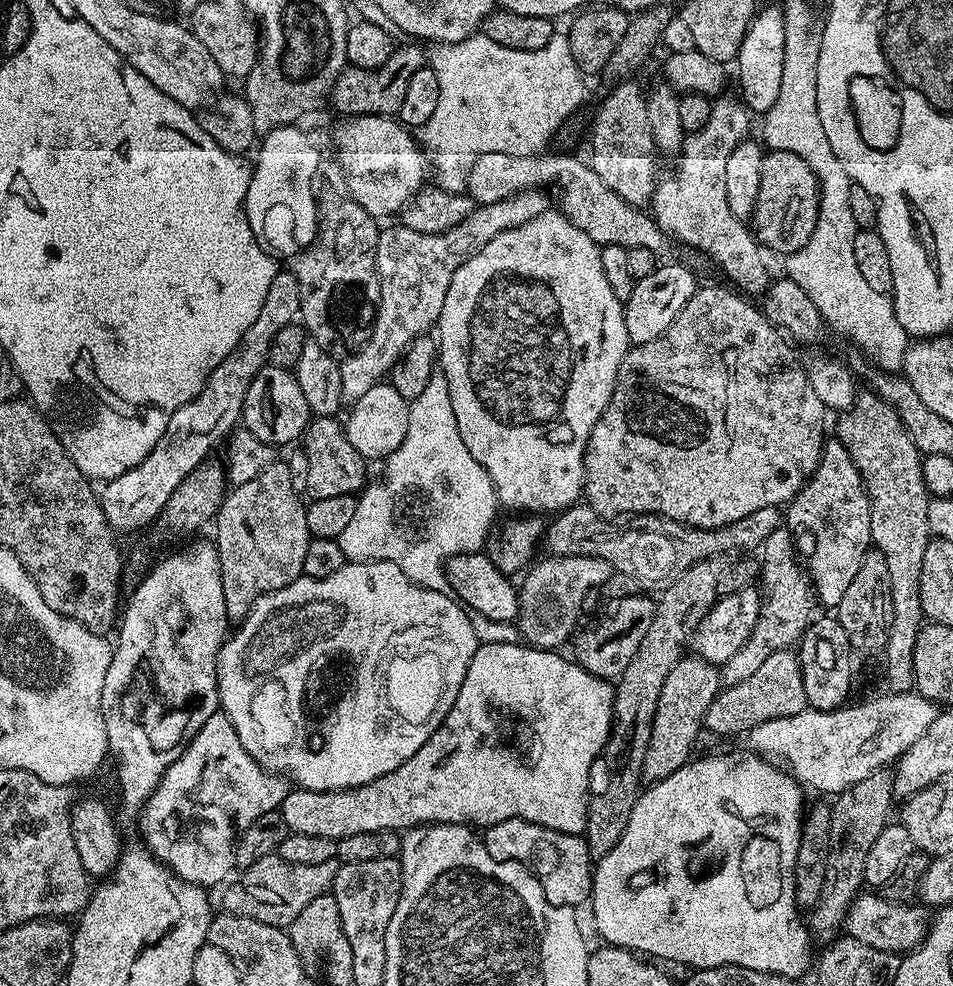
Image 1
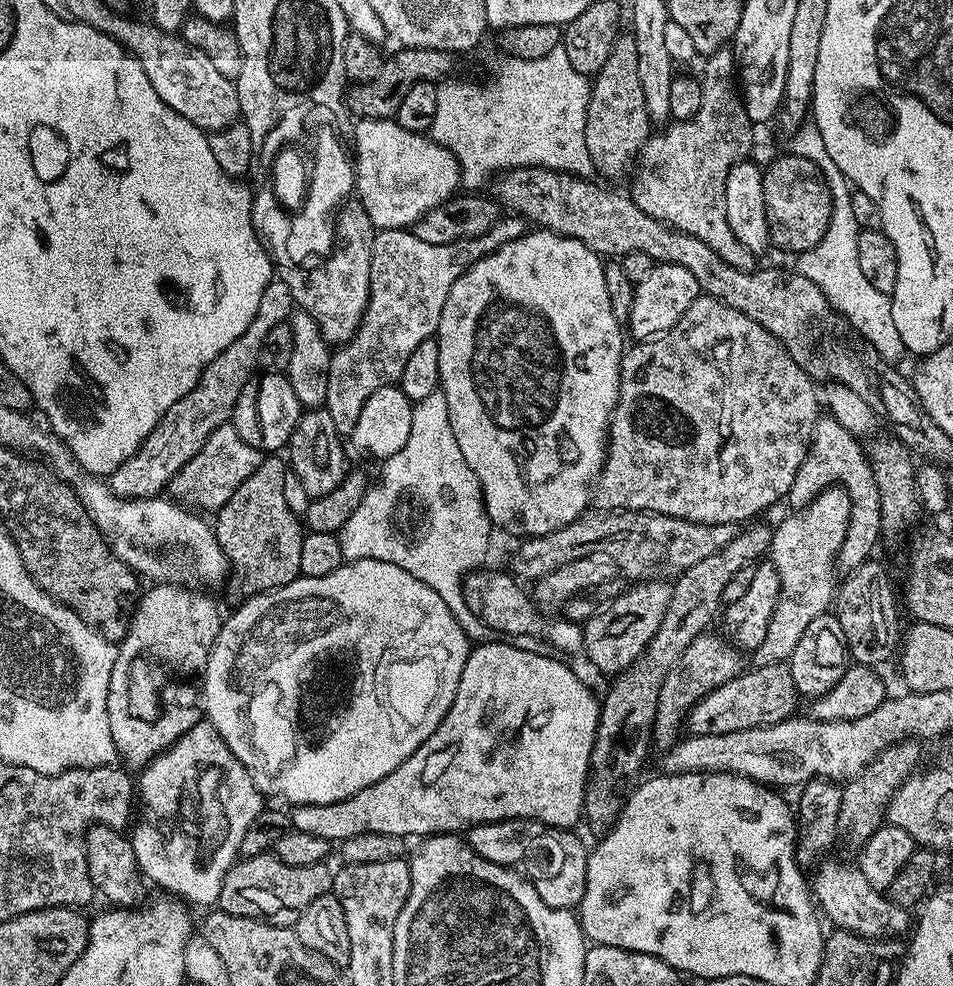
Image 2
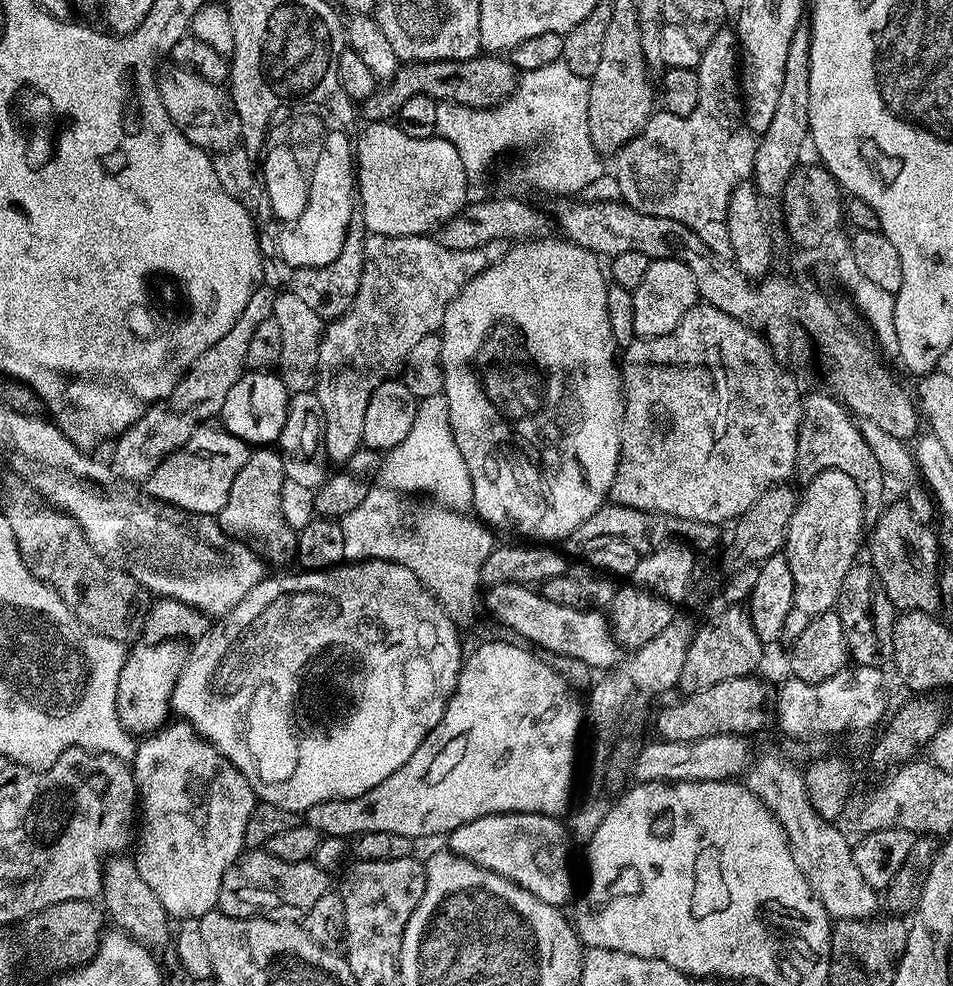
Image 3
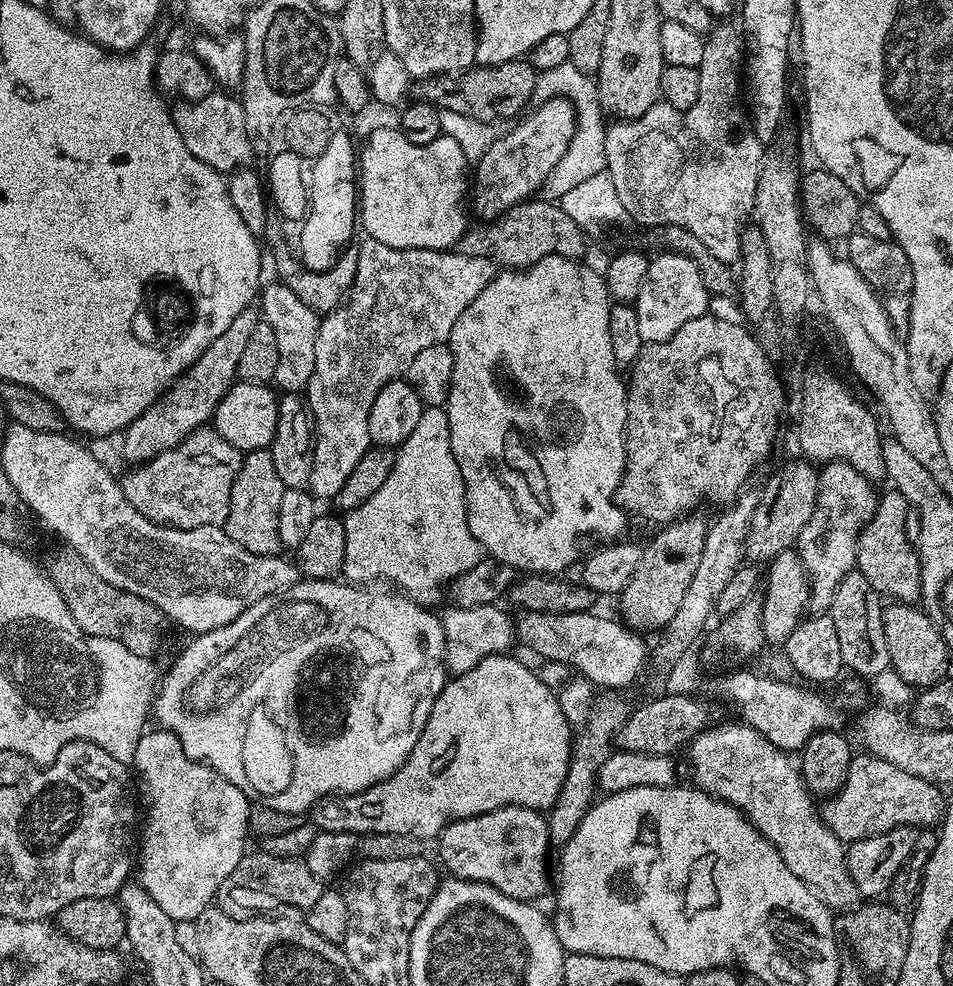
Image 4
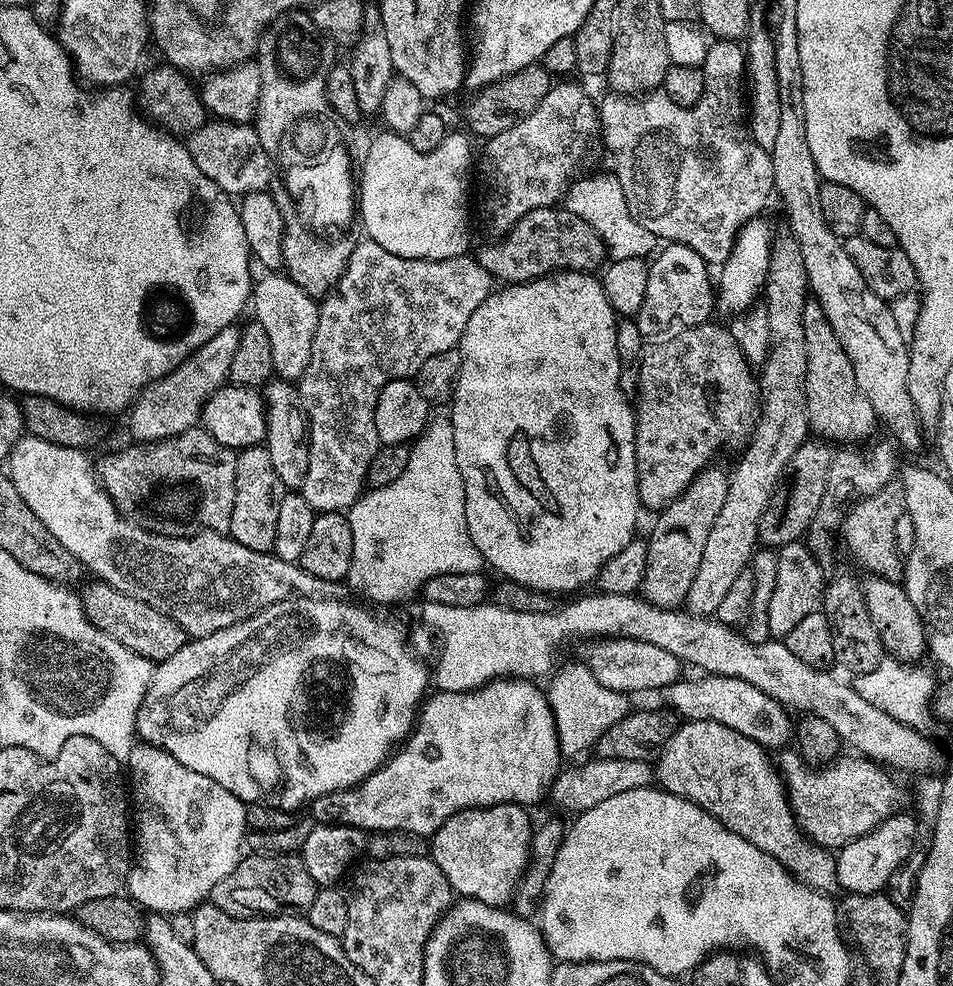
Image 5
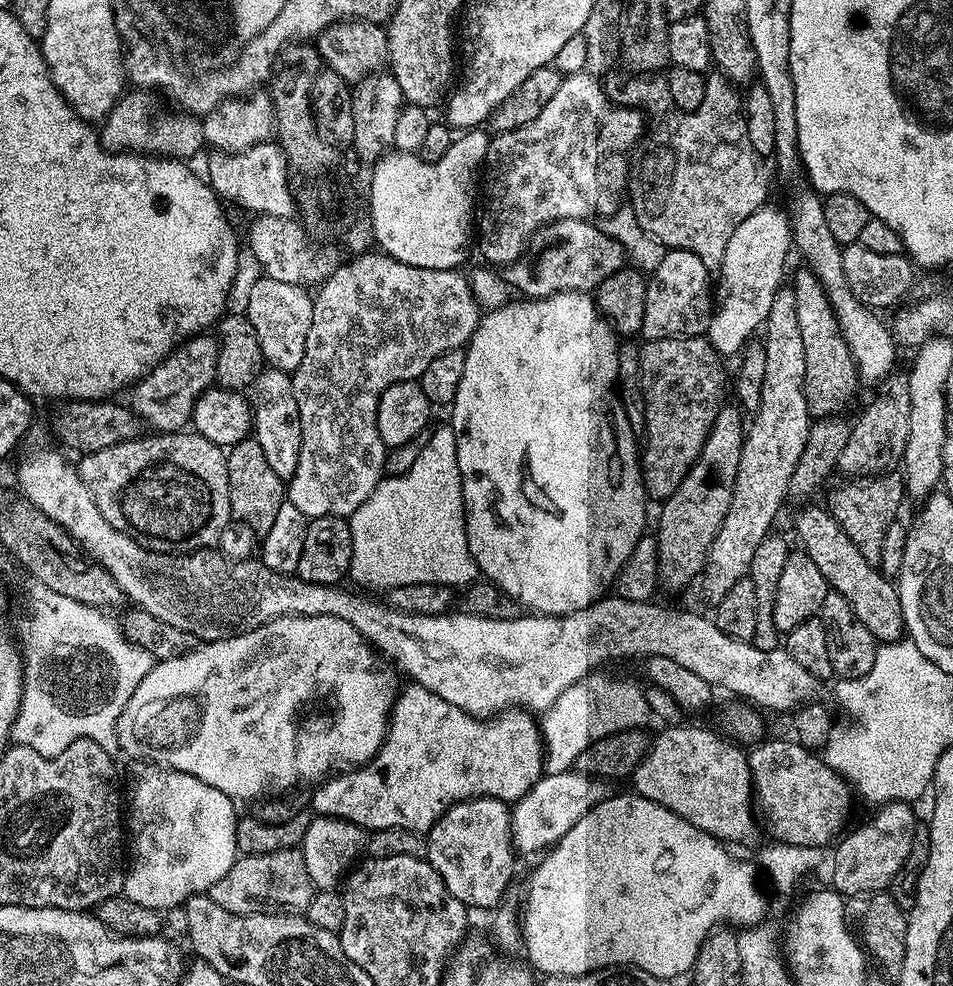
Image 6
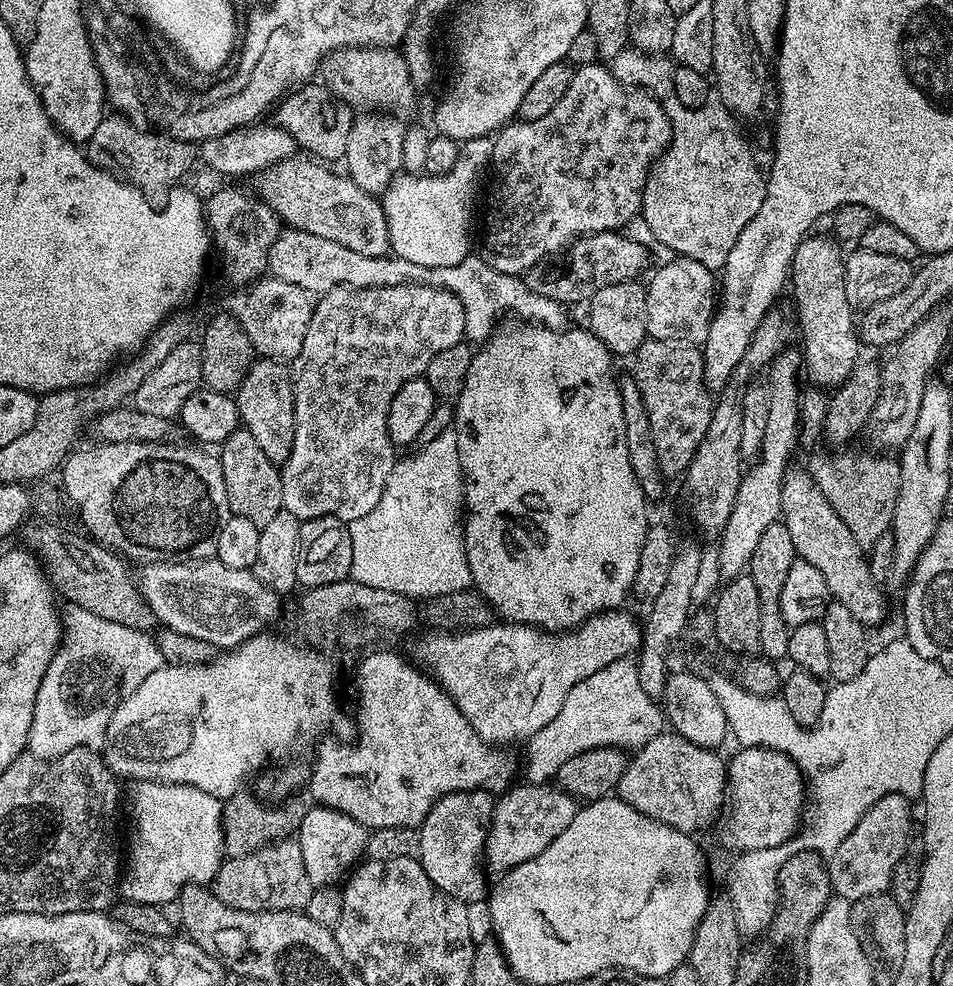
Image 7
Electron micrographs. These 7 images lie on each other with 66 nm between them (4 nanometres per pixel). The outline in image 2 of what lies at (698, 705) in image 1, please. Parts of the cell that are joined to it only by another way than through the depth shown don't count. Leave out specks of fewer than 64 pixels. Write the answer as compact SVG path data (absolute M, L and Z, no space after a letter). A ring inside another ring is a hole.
M712 635L696 636L694 642L690 642L690 646L682 650L682 658L678 658L678 662L666 674L662 690L658 690L658 710L652 727L652 742L657 749L660 747L660 750L667 750L681 739L682 725L696 703L718 686L730 682L742 671L741 649L726 642L723 635L720 635L721 637Z

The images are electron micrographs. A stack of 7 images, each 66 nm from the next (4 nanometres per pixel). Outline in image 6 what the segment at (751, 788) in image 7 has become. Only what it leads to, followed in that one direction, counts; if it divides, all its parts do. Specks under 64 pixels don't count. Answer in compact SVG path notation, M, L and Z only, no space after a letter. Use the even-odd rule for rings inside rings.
M768 738L757 743L751 751L747 758L752 772L754 804L763 827L765 824L773 836L772 840L821 849L828 843L831 845L832 836L839 837L845 831L844 823L852 812L854 792L848 781L825 764L819 755L792 738Z

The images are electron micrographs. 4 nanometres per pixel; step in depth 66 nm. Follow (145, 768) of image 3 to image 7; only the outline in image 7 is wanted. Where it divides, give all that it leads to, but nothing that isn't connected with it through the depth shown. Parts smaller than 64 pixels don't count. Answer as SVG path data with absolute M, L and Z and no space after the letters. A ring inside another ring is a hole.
M137 779L132 788L132 801L128 812L136 829L126 844L126 871L118 885L118 892L125 901L134 904L164 904L177 899L181 888L187 884L207 885L216 877L224 851L224 809L219 796L206 794L189 784L165 784L158 779Z

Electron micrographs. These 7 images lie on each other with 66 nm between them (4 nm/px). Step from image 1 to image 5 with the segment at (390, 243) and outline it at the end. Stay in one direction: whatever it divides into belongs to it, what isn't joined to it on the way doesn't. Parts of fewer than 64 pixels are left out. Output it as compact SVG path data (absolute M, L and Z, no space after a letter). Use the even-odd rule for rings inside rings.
M367 238L356 240L353 253L350 254L348 265L340 280L326 296L319 301L320 313L318 314L318 330L314 330L314 342L310 350L310 362L306 370L300 375L298 387L302 398L302 408L308 417L308 469L302 486L298 489L306 502L312 507L312 511L319 514L322 512L344 512L351 508L354 501L360 499L366 488L368 479L368 464L380 451L382 445L378 438L375 425L375 407L378 406L381 390L394 379L409 379L415 377L416 371L433 354L442 354L442 350L450 350L459 345L462 334L466 330L466 322L470 322L470 314L486 302L486 298L494 291L494 281L485 268L480 265L471 255L465 254L446 258L445 260L415 260L414 258L402 258L390 254L390 250L382 250L378 242Z

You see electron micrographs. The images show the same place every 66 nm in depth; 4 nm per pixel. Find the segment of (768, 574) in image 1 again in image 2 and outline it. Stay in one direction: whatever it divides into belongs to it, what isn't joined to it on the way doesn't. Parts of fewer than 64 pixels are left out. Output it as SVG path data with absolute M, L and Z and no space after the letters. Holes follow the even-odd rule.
M828 488L825 492L819 492L806 507L793 511L793 516L786 517L780 525L772 528L770 562L778 572L780 597L774 606L770 626L766 626L766 638L762 638L760 645L751 653L753 665L787 661L788 657L794 654L794 646L798 646L798 638L802 638L806 626L810 626L814 618L825 615L833 607L834 597L838 591L837 560L842 542L846 538L851 509L852 503L843 488Z

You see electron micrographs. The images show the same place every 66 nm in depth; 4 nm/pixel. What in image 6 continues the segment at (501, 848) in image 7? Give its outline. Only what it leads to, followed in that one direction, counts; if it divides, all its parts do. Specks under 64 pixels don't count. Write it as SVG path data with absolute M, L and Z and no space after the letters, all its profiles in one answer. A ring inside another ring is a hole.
M569 770L558 774L545 774L522 799L511 805L512 813L512 846L517 853L537 852L557 844L564 835L591 808L613 795L614 788L609 781L595 776L587 776L585 772Z

